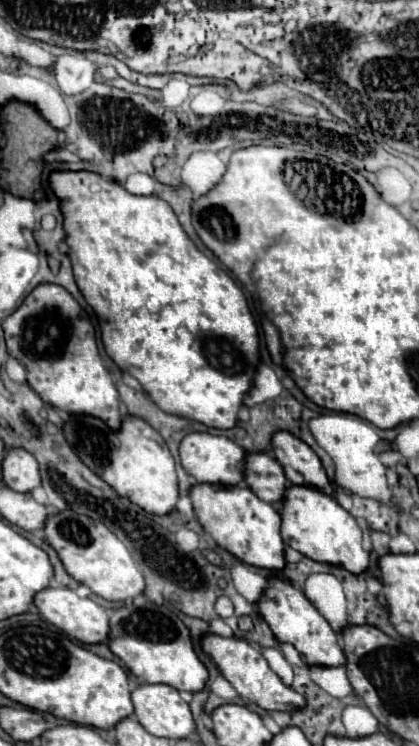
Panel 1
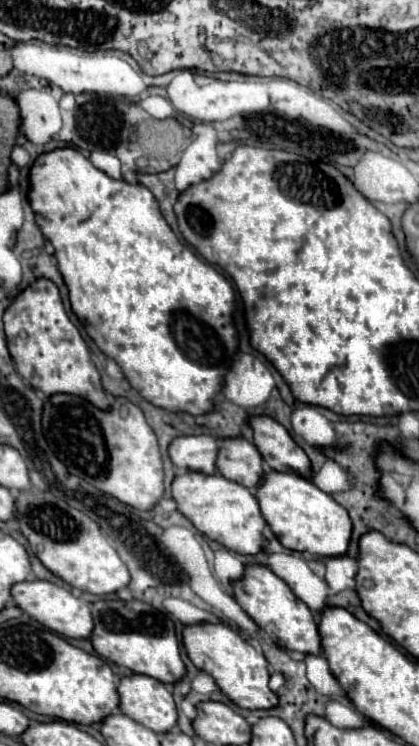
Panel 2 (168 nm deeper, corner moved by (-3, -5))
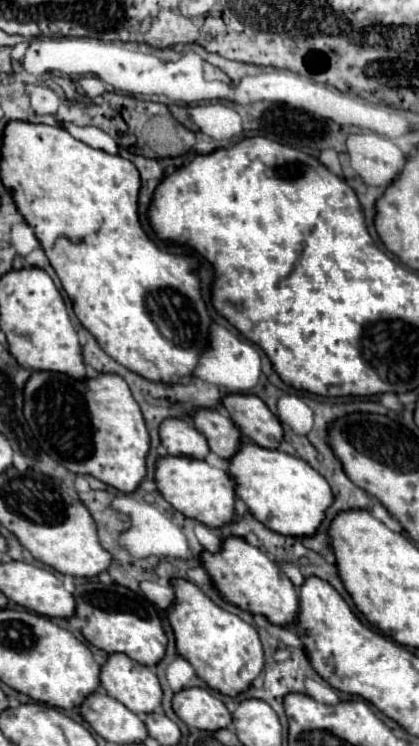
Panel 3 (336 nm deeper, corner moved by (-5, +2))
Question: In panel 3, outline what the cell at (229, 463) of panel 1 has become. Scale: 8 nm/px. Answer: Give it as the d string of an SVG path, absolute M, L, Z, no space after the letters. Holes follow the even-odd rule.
M185 419L183 421L163 421L163 429L159 429L159 435L161 435L161 445L173 457L175 455L187 455L187 457L195 457L195 459L205 459L209 455L207 439L203 437L203 433L193 429Z

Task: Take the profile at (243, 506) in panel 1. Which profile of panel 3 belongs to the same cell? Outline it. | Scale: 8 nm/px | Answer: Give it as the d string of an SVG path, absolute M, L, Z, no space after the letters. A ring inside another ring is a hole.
M163 457L157 461L155 481L161 495L185 517L197 519L213 529L235 521L237 483L225 469L211 467L207 461L195 461L193 457Z

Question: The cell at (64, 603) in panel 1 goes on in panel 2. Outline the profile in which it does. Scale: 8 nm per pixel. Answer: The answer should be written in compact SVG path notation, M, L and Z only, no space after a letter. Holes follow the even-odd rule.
M25 580L21 584L13 584L13 602L25 614L29 614L39 624L47 626L49 630L67 636L67 638L89 638L93 632L93 618L89 612L89 604L75 598L69 590L45 582L45 580Z

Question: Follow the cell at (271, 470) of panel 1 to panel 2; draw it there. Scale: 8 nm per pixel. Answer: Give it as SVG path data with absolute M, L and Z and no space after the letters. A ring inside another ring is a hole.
M223 438L217 452L217 472L247 488L255 488L265 472L255 444L245 438Z

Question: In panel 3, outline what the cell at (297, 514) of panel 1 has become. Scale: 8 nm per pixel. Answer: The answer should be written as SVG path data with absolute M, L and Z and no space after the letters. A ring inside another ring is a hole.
M243 443L243 453L229 461L229 473L235 477L239 499L249 505L251 515L271 531L287 537L315 535L325 519L325 511L335 501L329 483L309 463L283 451Z

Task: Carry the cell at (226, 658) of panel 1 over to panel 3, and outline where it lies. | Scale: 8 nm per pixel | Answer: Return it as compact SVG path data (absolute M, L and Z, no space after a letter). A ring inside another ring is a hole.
M175 579L173 587L177 593L177 601L173 609L167 611L167 615L175 633L179 655L195 667L197 675L211 689L229 697L237 697L247 691L265 667L263 647L257 629L245 623L241 617L221 609L197 585L185 579Z

